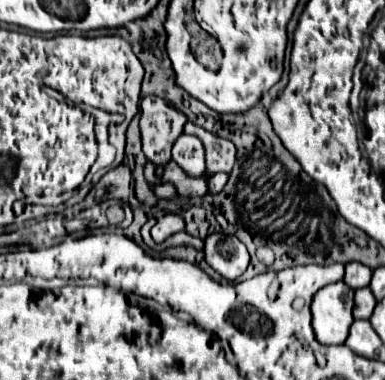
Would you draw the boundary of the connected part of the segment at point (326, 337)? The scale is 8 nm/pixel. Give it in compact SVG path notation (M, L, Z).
M343 281L319 289L311 303L313 331L321 345L341 345L353 323L353 289Z

